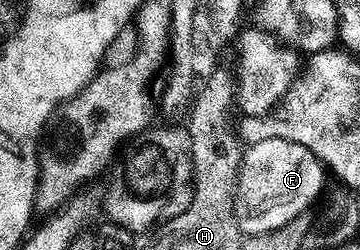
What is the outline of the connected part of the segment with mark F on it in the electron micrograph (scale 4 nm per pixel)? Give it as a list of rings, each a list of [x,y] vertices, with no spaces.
[[[271,138],[248,146],[242,152],[233,190],[233,217],[242,234],[283,227],[283,223],[306,212],[321,191],[321,173],[323,166],[317,156],[299,143]]]

